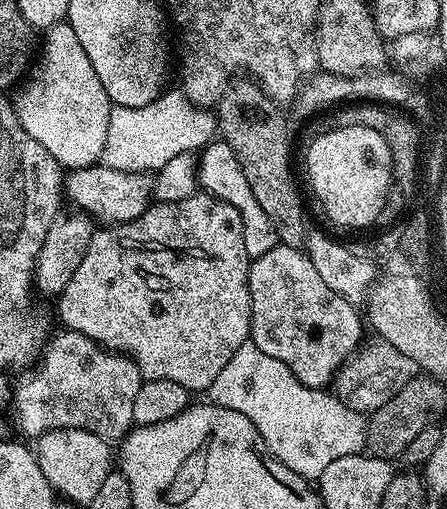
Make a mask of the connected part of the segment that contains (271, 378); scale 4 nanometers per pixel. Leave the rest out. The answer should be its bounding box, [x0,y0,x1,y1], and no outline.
[210,339,368,479]

